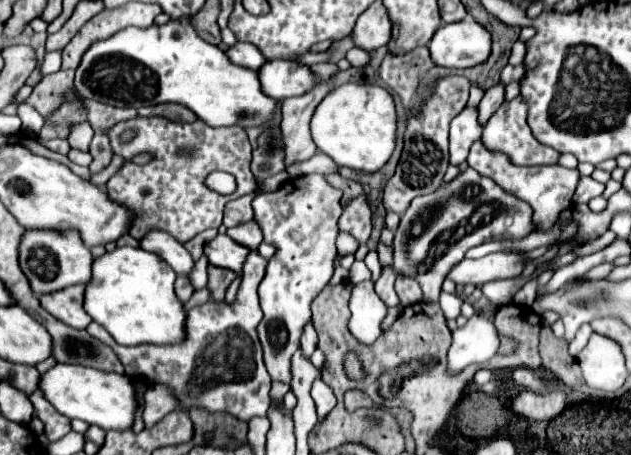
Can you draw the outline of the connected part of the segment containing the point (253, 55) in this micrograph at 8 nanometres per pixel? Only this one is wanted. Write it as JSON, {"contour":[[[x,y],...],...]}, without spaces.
{"contour":[[[237,42],[237,44],[229,46],[229,50],[225,54],[231,62],[235,62],[237,66],[249,68],[249,70],[259,70],[259,66],[263,66],[263,62],[265,62],[263,54],[259,54],[259,50],[247,42]]]}

